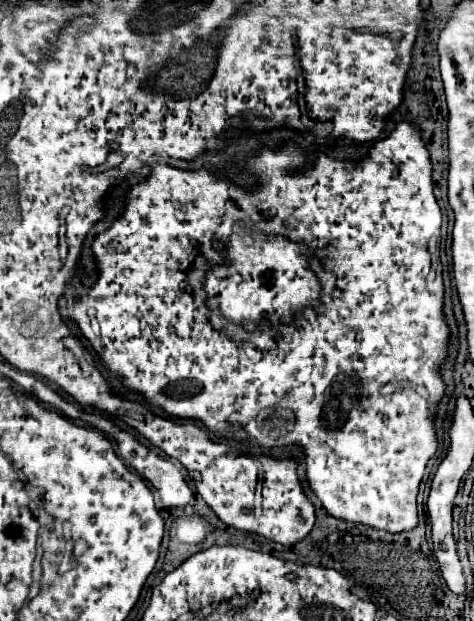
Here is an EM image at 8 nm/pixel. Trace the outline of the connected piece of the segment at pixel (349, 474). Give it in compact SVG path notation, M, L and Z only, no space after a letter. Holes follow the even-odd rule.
M398 123L396 129L386 139L378 141L368 151L366 159L360 163L336 161L324 153L316 153L316 159L312 161L312 165L308 169L302 169L306 163L308 163L308 155L300 147L296 147L294 143L288 143L276 151L260 151L258 157L248 161L250 171L260 179L260 187L256 189L256 193L248 193L248 191L232 185L230 181L216 179L206 171L180 171L180 169L172 169L166 165L156 165L144 183L140 183L128 191L126 209L124 209L122 217L116 219L104 235L96 237L96 243L92 245L92 249L94 249L94 257L96 257L96 265L98 265L98 281L90 287L88 295L84 295L80 301L68 299L68 303L70 303L68 317L78 323L80 331L92 343L94 351L100 355L104 365L110 371L118 373L130 389L136 389L138 393L142 393L148 403L162 407L172 417L198 419L210 429L210 433L220 435L220 437L238 437L238 439L244 439L246 443L256 443L260 447L300 445L304 449L306 463L308 463L306 473L308 473L310 487L318 495L318 499L322 501L324 509L330 515L334 515L338 519L352 521L352 523L362 523L362 525L370 525L376 529L384 529L390 533L412 531L418 525L418 509L416 509L418 487L424 477L424 469L426 469L428 459L438 449L434 425L432 425L430 417L432 417L432 409L436 409L436 405L444 393L444 381L442 381L438 369L446 357L448 335L450 335L444 315L442 315L442 305L444 305L442 303L442 299L444 299L442 265L441 263L438 266L432 265L432 249L436 251L438 241L440 241L442 213L440 213L440 207L438 207L436 197L432 193L434 185L432 185L430 155L422 143L420 131L410 123ZM226 213L232 221L240 221L234 225L232 237L230 237L232 223L222 223L222 217ZM242 221L258 221L260 227L264 227L268 221L272 221L272 229L278 229L282 237L274 237L274 239L262 237L262 233L258 233L258 227L254 223L244 225ZM228 237L230 237L230 263L232 265L226 265L228 259L220 251L226 245ZM284 237L290 241L304 243L304 245L290 243ZM202 243L210 245L208 257L214 263L218 263L208 273L204 287L202 287L204 293L208 293L208 297L206 297L208 305L204 303L204 297L192 295L192 289L186 283L186 273L188 273L188 269L192 269L194 257L196 257ZM310 249L314 253L314 259L318 261L318 267L314 271L312 271L312 261L310 261ZM318 279L322 281L322 305L318 305L318 295L320 295L320 281ZM308 305L310 307L318 305L318 309L304 309ZM208 307L220 309L226 317L240 321L246 331L258 329L260 321L264 317L270 319L274 327L278 327L282 321L288 321L290 317L292 319L288 323L282 323L280 329L276 331L276 345L278 347L272 351L260 351L250 341L232 341L224 331L214 329L210 325ZM388 381L406 381L406 383L396 387L392 393L382 393L382 387ZM334 393L340 393L340 401L334 399Z

